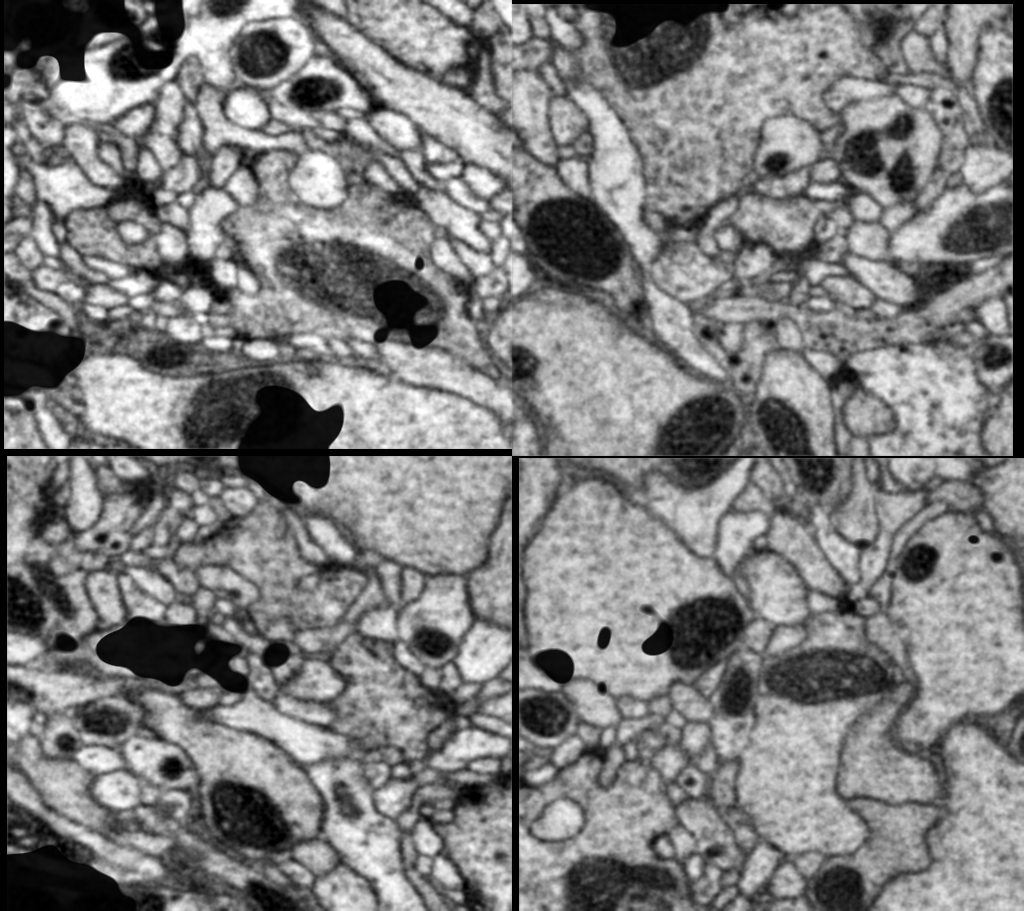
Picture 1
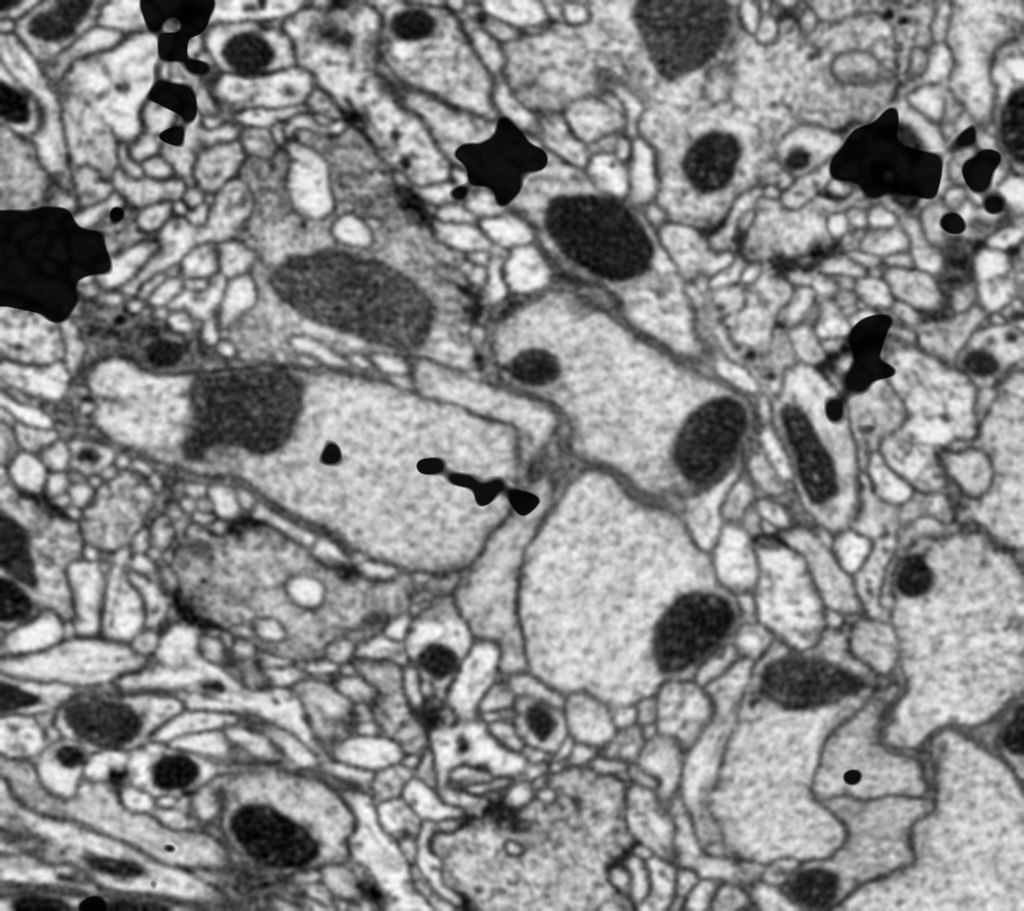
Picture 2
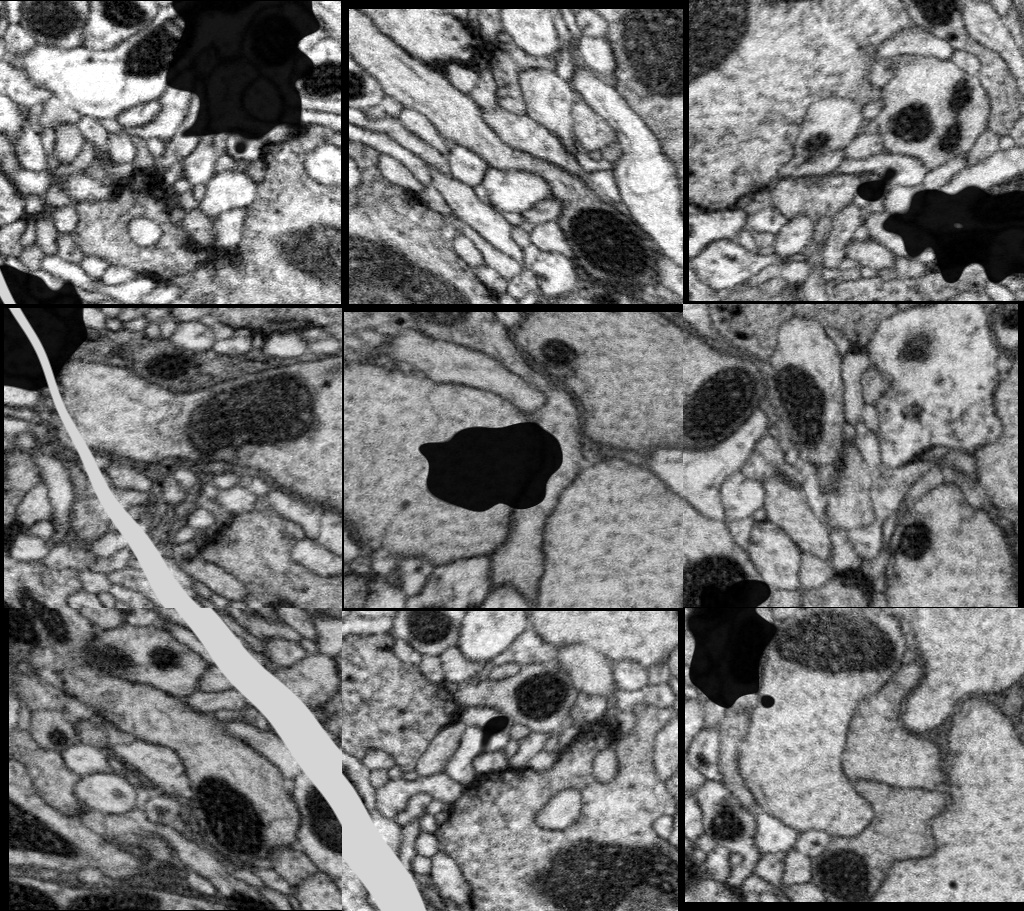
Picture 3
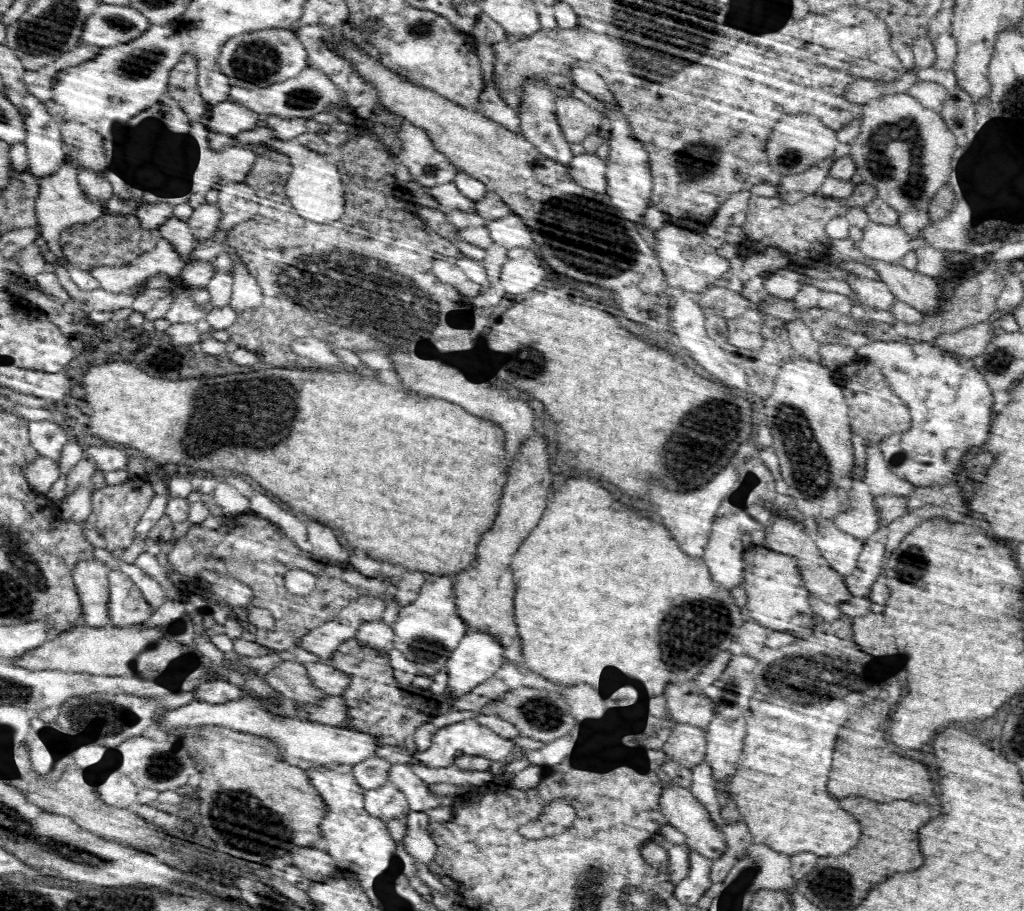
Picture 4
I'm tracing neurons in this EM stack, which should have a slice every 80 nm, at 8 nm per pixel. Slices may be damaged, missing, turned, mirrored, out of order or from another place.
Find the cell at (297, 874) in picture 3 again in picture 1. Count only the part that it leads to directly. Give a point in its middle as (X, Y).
(320, 858)

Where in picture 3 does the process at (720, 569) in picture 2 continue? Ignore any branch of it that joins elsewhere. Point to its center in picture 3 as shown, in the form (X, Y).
(742, 497)

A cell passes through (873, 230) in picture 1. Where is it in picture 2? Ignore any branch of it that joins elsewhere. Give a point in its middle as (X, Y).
(896, 242)

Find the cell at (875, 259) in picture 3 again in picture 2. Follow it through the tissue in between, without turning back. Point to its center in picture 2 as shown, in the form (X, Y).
(875, 293)

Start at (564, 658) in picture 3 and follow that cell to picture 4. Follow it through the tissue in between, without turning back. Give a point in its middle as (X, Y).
(590, 707)

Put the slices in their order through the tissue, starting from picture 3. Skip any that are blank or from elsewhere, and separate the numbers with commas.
3, 1, 4, 2

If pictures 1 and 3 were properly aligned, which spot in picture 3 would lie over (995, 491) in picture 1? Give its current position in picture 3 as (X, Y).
(987, 467)

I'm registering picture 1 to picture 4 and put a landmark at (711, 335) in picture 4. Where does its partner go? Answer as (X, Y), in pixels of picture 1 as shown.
(700, 339)

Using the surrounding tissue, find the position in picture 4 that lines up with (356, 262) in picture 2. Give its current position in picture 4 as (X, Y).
(363, 265)

